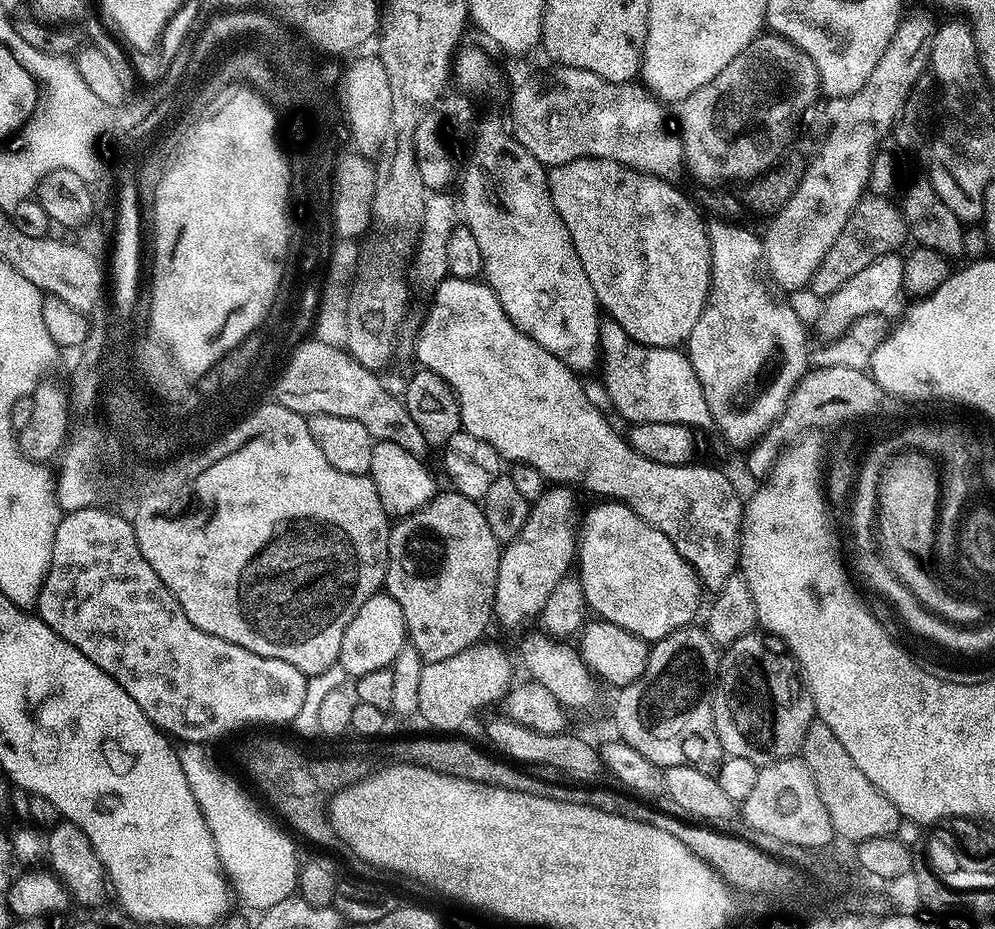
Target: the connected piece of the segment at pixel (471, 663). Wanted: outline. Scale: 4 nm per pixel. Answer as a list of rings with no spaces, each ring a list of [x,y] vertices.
[[[484,643],[471,644],[466,650],[454,654],[454,658],[446,658],[442,662],[430,662],[423,665],[418,687],[418,716],[421,716],[432,727],[429,729],[440,734],[455,733],[460,730],[456,728],[462,727],[479,708],[484,708],[487,704],[494,703],[495,700],[496,703],[503,701],[504,697],[508,695],[508,690],[514,683],[514,677],[512,677],[513,657],[511,660],[496,644]]]

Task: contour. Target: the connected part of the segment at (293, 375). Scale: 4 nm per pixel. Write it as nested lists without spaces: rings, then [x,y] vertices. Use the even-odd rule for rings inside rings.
[[[308,344],[308,347],[300,348],[299,355],[288,370],[288,375],[284,377],[284,383],[280,385],[280,396],[284,399],[282,406],[305,417],[330,414],[338,418],[350,418],[354,422],[362,422],[362,426],[366,426],[373,441],[394,442],[394,446],[402,446],[402,450],[410,450],[410,454],[421,458],[427,457],[430,446],[426,438],[422,438],[422,430],[418,430],[414,418],[410,418],[410,410],[406,410],[403,399],[397,393],[395,396],[394,393],[388,392],[387,386],[376,376],[379,375],[373,369],[359,364],[348,352],[341,356],[340,353],[333,352],[322,344]]]

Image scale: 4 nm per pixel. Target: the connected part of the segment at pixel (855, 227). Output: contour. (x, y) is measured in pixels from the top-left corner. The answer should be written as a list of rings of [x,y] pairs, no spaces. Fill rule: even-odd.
[[[865,194],[854,206],[842,234],[838,234],[838,242],[830,246],[826,258],[818,266],[816,273],[812,275],[810,292],[819,298],[827,298],[846,282],[854,278],[861,270],[866,270],[875,260],[883,256],[893,255],[904,244],[908,236],[908,227],[904,224],[904,213],[899,207],[892,205],[893,201],[887,196],[875,196]]]

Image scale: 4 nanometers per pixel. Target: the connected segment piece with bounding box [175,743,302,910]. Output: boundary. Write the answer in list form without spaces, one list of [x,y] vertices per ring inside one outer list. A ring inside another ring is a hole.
[[[189,743],[175,749],[176,758],[182,768],[182,774],[186,776],[186,783],[190,788],[190,794],[194,796],[194,802],[198,804],[204,815],[204,821],[216,847],[220,867],[227,883],[230,885],[231,891],[235,895],[237,892],[252,908],[258,908],[258,910],[268,909],[277,905],[284,898],[290,898],[297,891],[300,865],[302,863],[301,857],[296,857],[297,841],[259,803],[256,805],[248,797],[247,790],[230,773],[223,772],[216,765],[215,758],[206,749],[207,747],[204,744]]]

